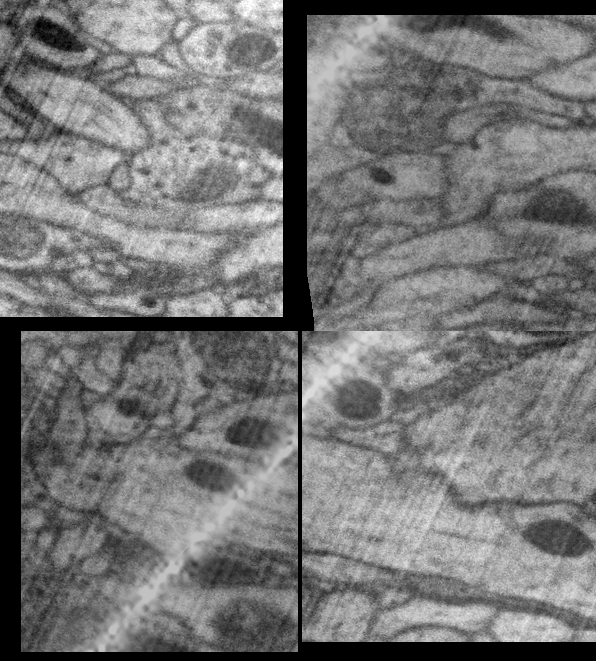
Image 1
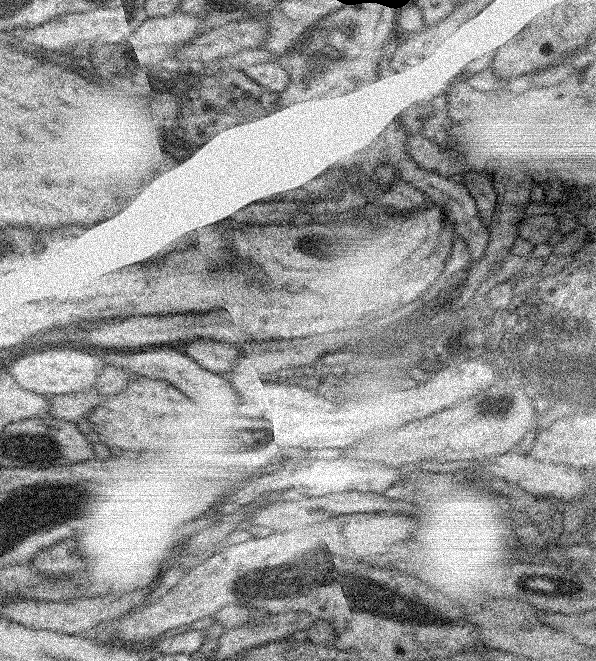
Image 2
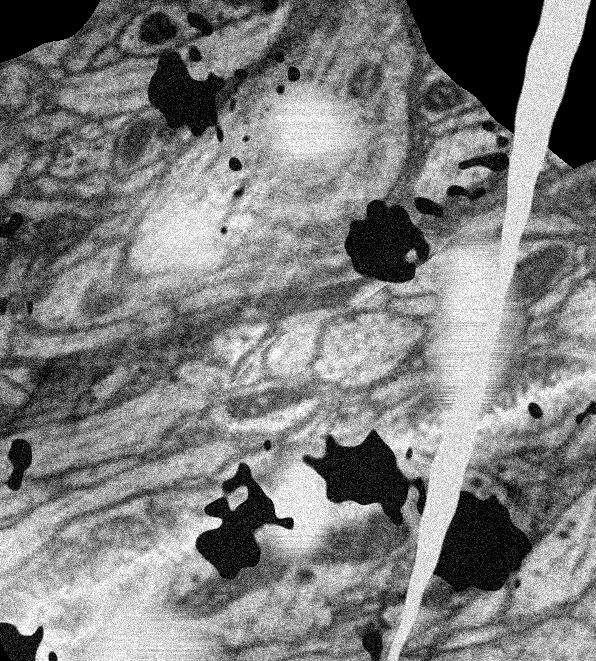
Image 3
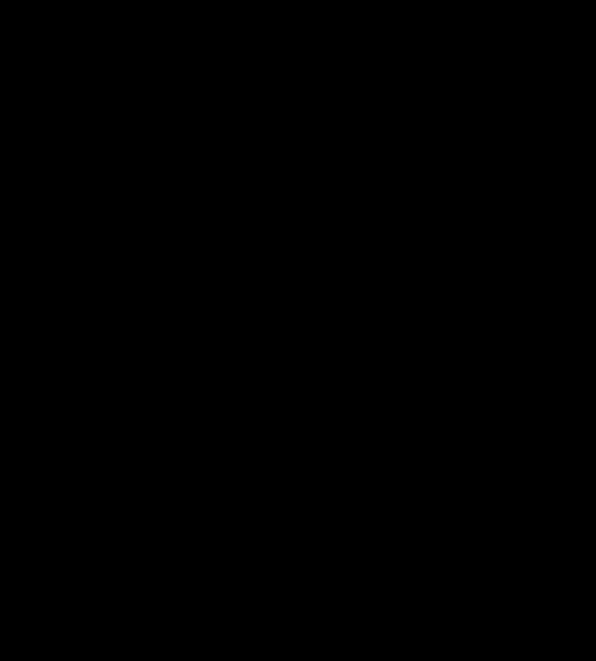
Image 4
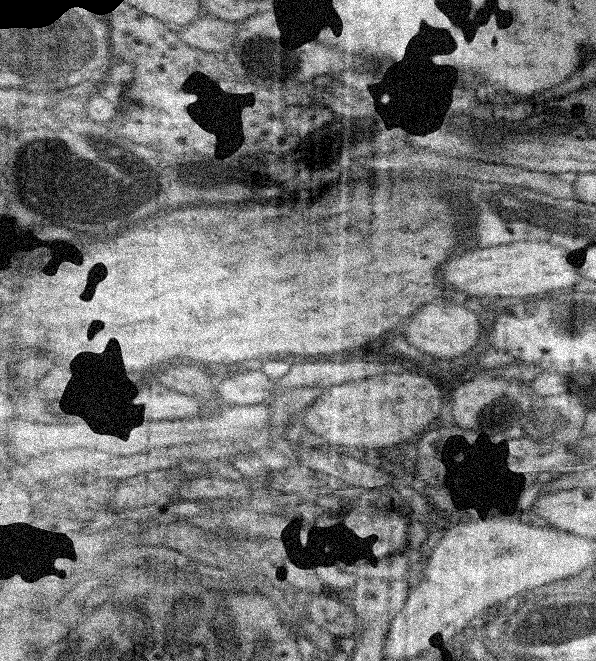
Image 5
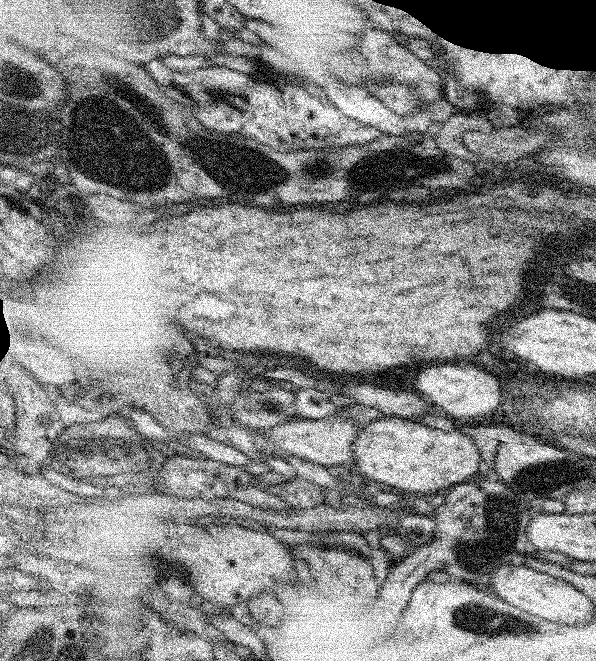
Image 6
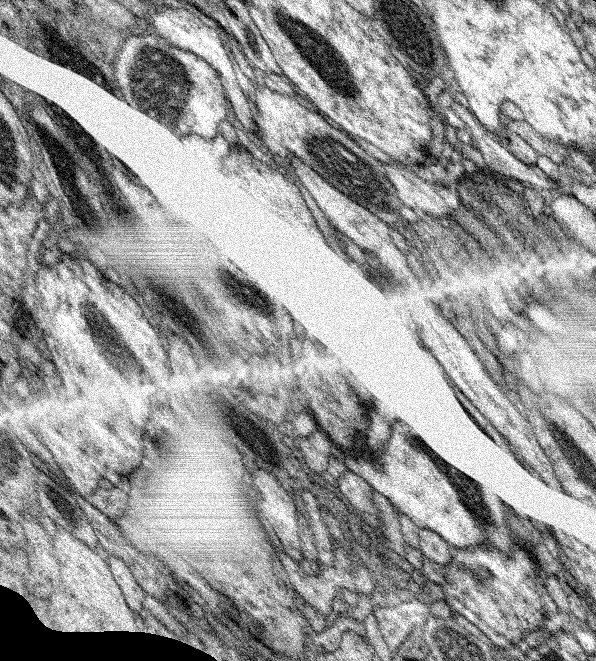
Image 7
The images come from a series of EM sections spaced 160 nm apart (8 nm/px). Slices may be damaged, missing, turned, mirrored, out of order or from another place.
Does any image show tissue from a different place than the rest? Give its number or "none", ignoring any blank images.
7

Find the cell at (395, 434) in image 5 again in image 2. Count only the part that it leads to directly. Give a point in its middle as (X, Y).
(154, 417)

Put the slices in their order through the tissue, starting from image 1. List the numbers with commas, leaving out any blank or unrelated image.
1, 2, 3, 6, 5

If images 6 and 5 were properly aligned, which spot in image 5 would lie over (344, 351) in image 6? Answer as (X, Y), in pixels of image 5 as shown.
(338, 328)

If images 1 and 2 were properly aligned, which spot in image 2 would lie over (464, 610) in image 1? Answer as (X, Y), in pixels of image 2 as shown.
(111, 354)

